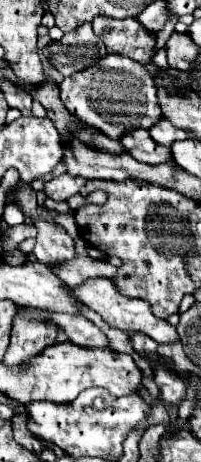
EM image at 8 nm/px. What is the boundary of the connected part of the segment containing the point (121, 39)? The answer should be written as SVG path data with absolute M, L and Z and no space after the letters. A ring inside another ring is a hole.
M96 17L92 21L94 33L104 41L108 53L124 55L142 63L152 59L152 49L156 37L150 35L136 19L112 19L112 17Z

